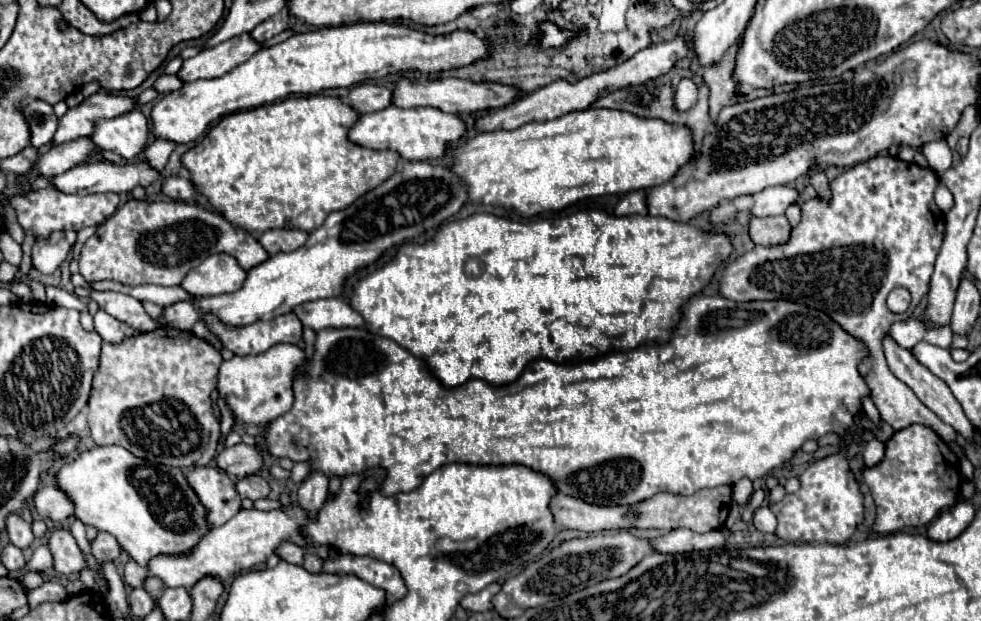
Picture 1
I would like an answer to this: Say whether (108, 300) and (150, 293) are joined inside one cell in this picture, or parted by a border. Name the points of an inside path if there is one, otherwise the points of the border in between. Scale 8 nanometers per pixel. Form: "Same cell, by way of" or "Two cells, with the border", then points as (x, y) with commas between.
Two cells, with the border (93, 289), (95, 291), (122, 292), (123, 294), (128, 294), (129, 296), (132, 296), (133, 298), (142, 301)

